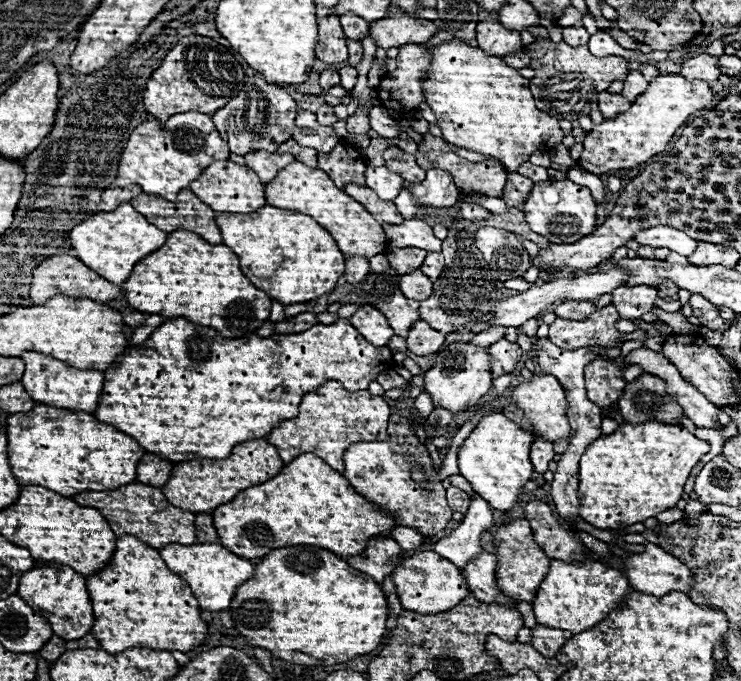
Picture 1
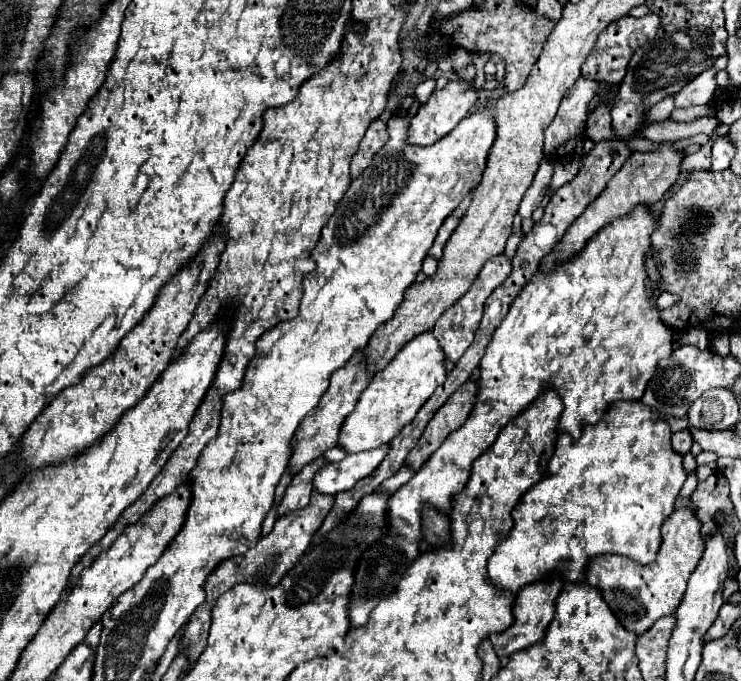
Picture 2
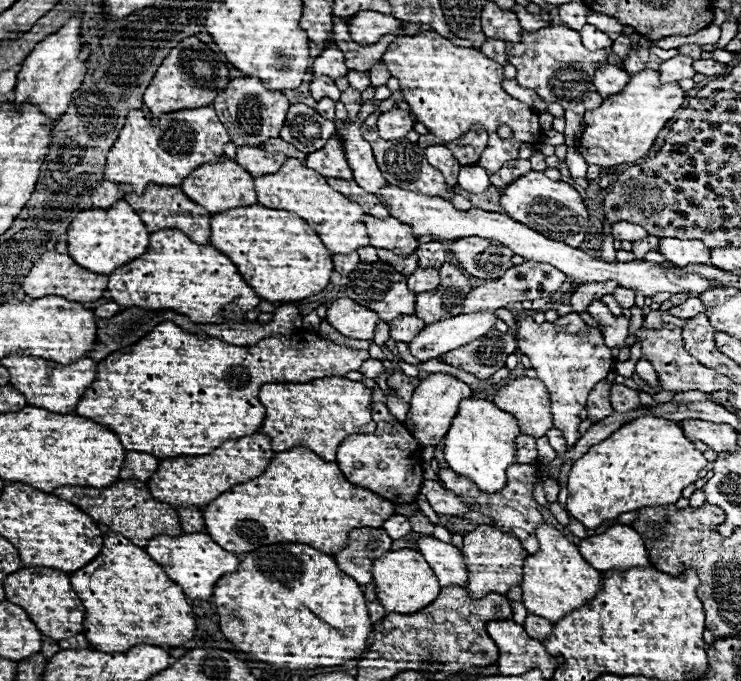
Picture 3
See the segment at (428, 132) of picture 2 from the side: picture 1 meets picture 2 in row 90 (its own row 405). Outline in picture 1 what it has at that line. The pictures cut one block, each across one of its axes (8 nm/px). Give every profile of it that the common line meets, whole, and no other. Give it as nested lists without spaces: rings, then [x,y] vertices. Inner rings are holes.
[[[464,342],[450,344],[444,350],[440,350],[434,366],[424,372],[424,390],[432,396],[434,406],[440,406],[452,414],[476,406],[478,400],[490,390],[490,386],[492,386],[490,356],[486,354],[484,348],[474,348]]]

